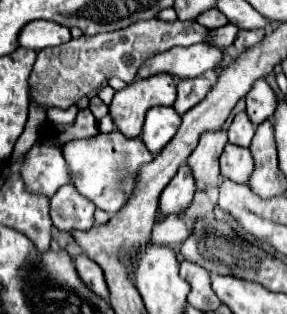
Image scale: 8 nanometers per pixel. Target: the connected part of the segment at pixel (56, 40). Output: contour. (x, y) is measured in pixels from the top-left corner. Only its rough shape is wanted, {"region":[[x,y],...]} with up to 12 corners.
{"region":[[44,19],[28,23],[22,47],[40,51],[68,43],[68,27]]}

